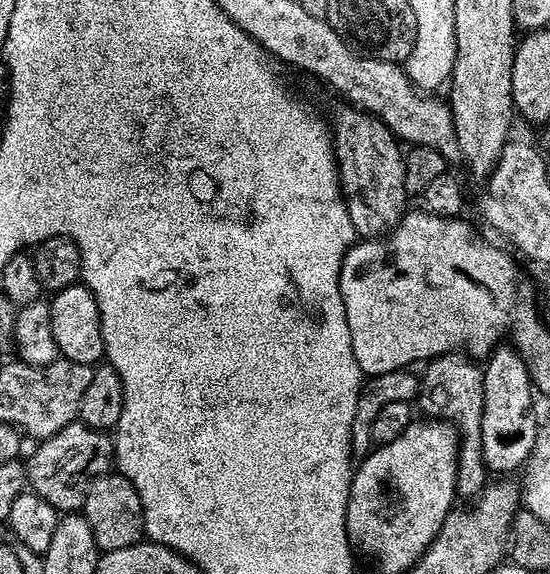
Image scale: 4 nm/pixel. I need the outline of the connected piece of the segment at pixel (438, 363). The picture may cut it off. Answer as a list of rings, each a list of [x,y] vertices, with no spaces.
[[[462,352],[441,354],[425,363],[426,371],[420,374],[420,393],[417,405],[422,405],[423,415],[434,420],[445,420],[458,431],[458,494],[473,499],[487,485],[488,471],[480,444],[480,420],[484,412],[482,370],[475,359]]]

